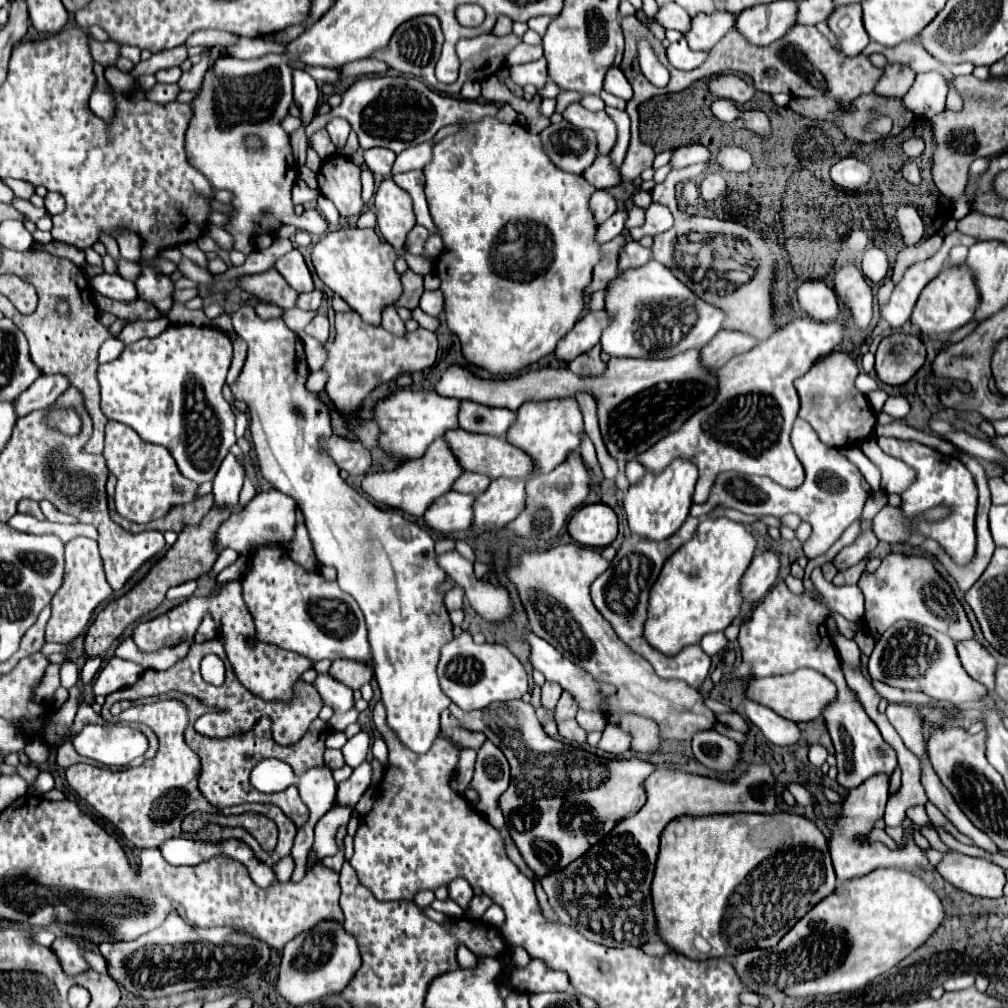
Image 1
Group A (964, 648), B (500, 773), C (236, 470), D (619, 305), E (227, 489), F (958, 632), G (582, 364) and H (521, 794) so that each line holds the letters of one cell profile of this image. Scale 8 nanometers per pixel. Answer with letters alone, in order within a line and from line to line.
A
B
C E
D
F
G
H

